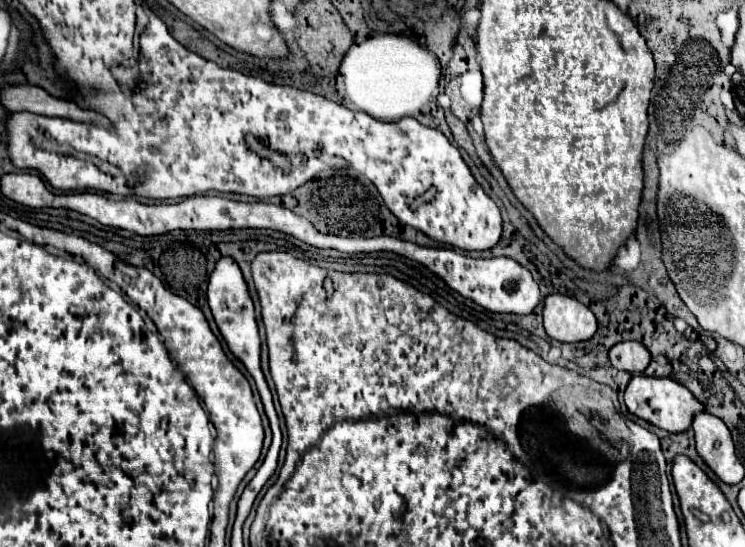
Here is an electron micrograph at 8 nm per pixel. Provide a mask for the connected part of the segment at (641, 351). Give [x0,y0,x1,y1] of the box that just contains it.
[608,342,650,374]

